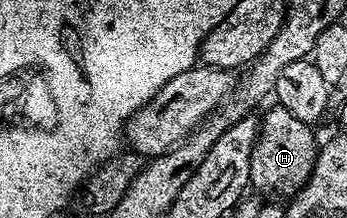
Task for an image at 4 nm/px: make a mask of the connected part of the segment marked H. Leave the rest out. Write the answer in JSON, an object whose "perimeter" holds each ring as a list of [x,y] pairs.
{"perimeter":[[[280,106],[273,109],[259,120],[260,132],[256,148],[251,158],[251,184],[255,189],[274,192],[277,196],[292,198],[311,178],[317,161],[319,140],[312,136],[310,125],[299,122],[291,110]]]}

